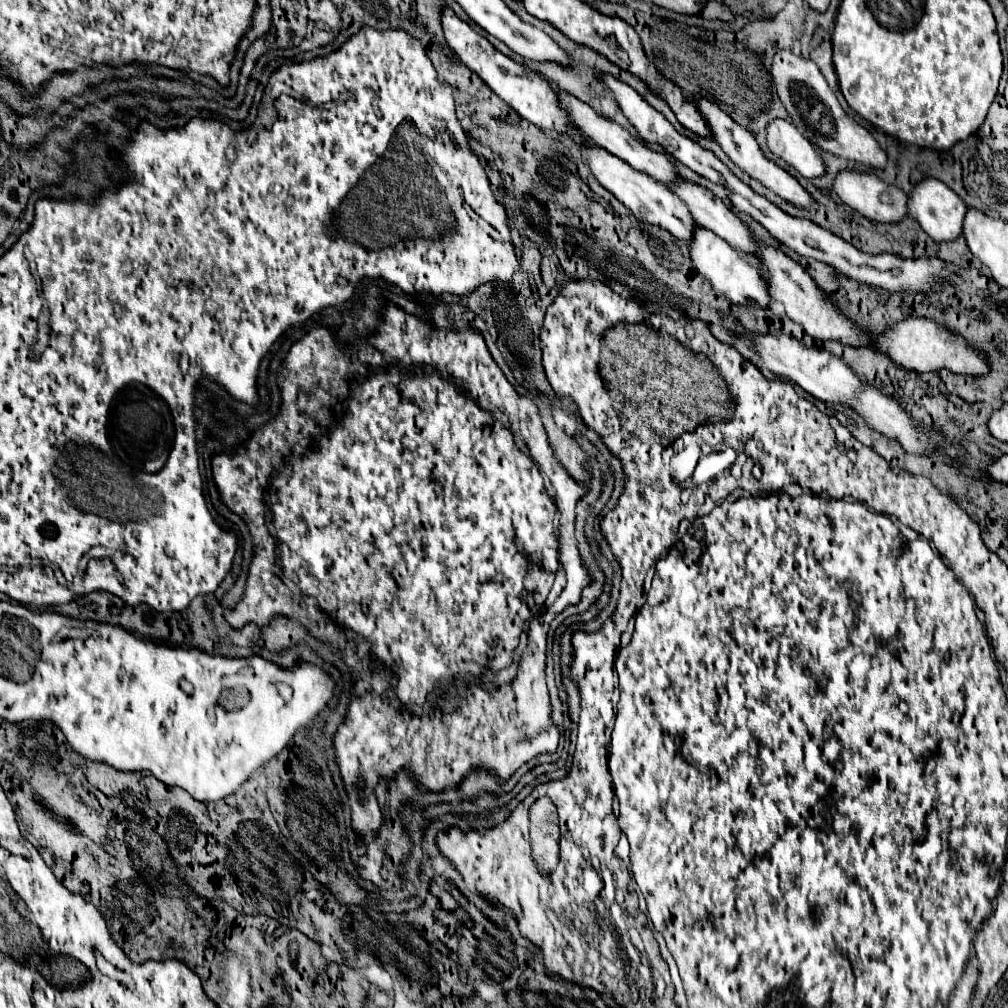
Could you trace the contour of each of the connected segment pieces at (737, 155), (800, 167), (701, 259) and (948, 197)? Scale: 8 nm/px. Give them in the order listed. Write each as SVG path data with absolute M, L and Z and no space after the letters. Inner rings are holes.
M693 96L695 102L699 102L699 112L709 120L709 126L713 128L713 136L715 136L715 142L725 150L725 154L743 170L747 172L751 178L757 178L763 186L767 186L769 190L773 190L777 196L785 198L787 202L795 204L795 206L811 206L813 204L813 198L803 190L803 186L791 176L787 174L783 168L779 168L773 160L765 158L765 154L761 152L757 140L753 138L751 132L747 132L743 126L739 126L735 120L731 120L723 110L719 110L717 104L713 104L711 100L707 98L701 98L701 96Z
M777 118L769 122L767 146L805 178L821 178L827 174L827 164L821 152L801 132L797 132L791 120Z
M695 228L693 240L689 242L689 252L691 252L695 272L701 274L705 280L709 280L713 284L713 288L723 292L733 304L771 308L767 282L761 276L759 268L747 256L739 254L733 246L727 246L727 242L723 242L723 238L719 238L711 230Z
M927 178L915 186L915 190L909 194L909 212L911 216L921 224L921 228L935 240L935 242L951 242L963 232L963 218L967 214L969 206L941 180Z

